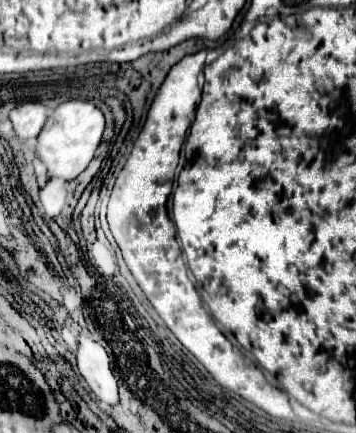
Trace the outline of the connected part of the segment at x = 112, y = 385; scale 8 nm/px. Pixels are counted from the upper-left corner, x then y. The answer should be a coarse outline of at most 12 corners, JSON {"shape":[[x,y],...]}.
{"shape":[[80,337],[78,371],[98,401],[118,405],[108,353]]}

